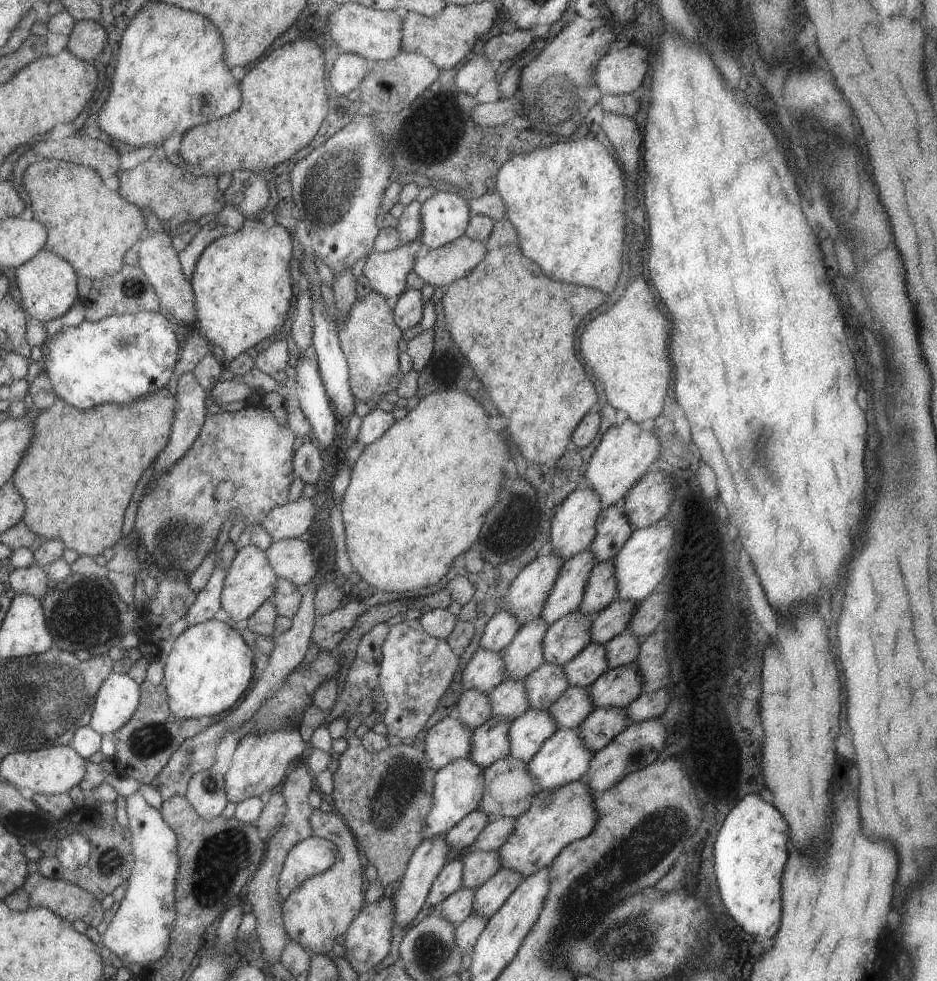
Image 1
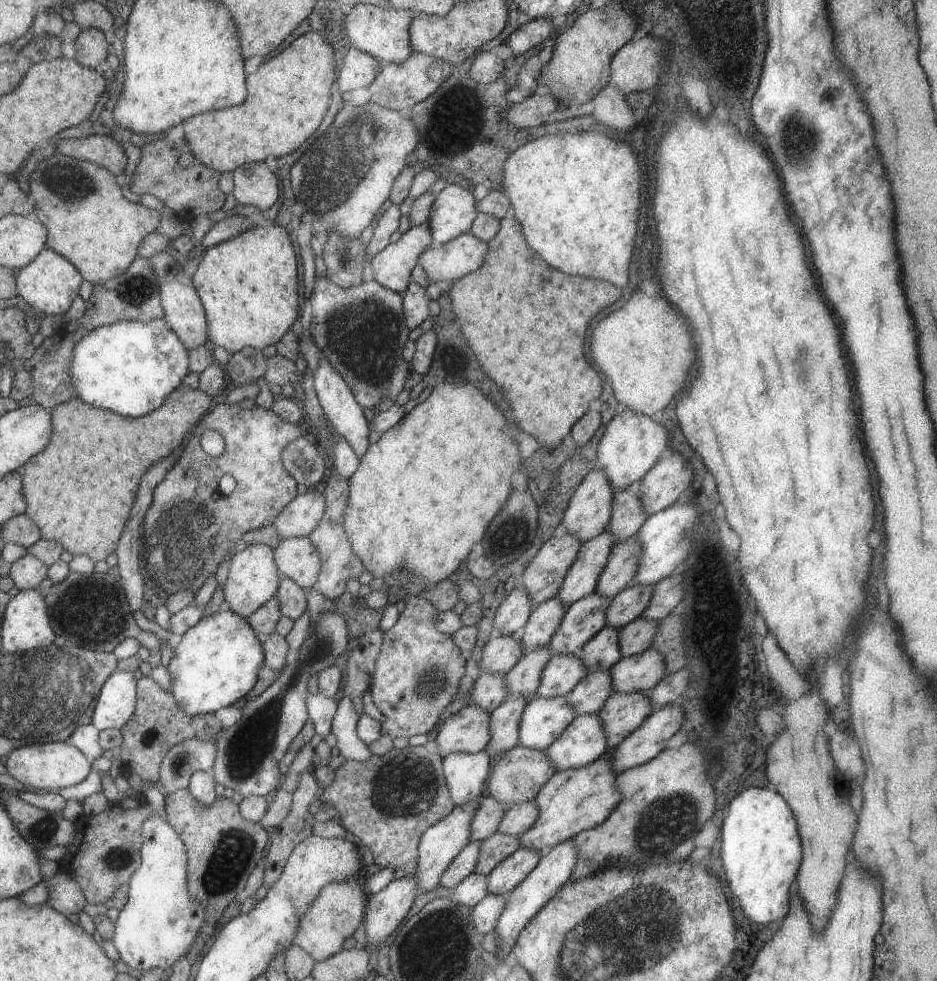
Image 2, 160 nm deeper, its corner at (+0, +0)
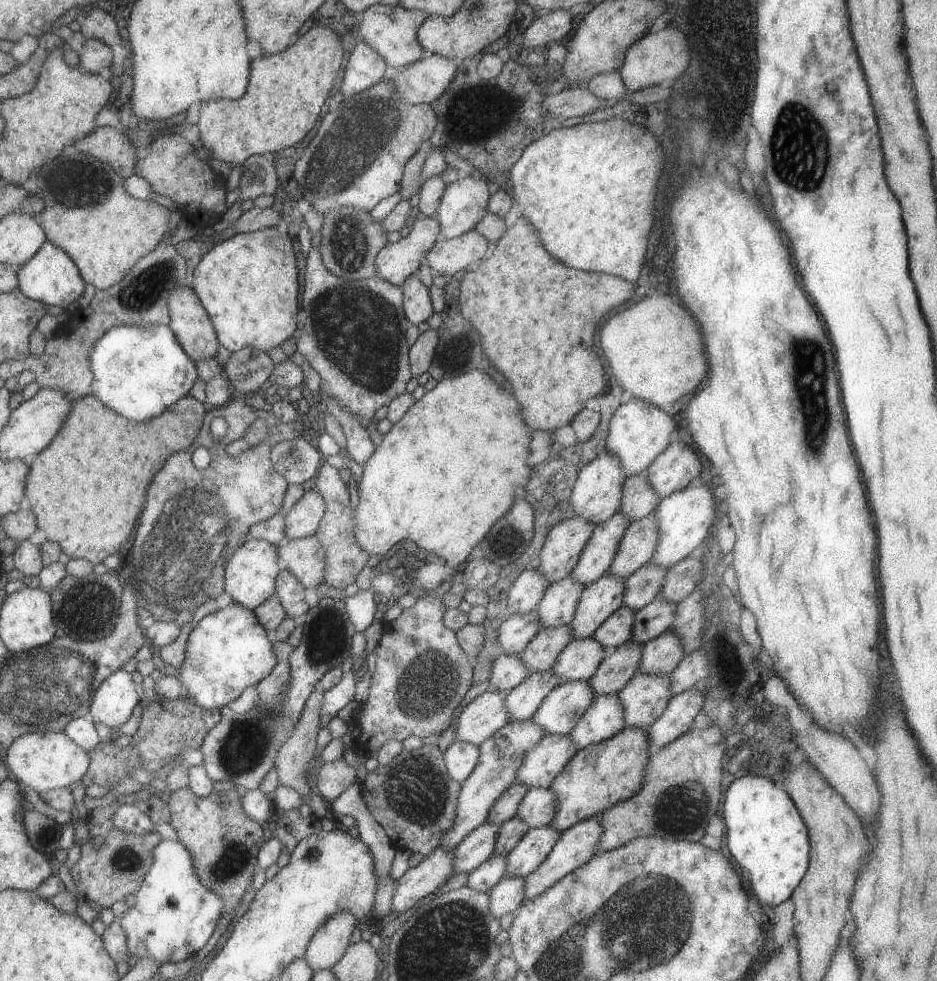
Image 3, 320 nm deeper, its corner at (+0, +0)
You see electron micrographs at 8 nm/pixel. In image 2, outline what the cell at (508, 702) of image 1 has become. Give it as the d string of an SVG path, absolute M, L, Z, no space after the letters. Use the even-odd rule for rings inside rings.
M549 644L525 650L519 660L503 676L508 688L508 696L531 695L540 683L540 674L549 659L557 654Z

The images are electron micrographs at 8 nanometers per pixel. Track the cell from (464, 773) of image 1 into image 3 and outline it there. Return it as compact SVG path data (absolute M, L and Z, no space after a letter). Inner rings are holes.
M467 742L452 743L442 754L449 778L459 784L463 782L475 768L479 754L478 746Z

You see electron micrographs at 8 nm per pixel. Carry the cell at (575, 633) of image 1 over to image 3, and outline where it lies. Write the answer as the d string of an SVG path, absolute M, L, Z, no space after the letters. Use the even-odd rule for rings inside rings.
M606 573L595 582L584 586L577 600L573 619L569 622L569 632L573 640L591 637L593 632L622 606L623 582L621 578L613 578L613 574Z

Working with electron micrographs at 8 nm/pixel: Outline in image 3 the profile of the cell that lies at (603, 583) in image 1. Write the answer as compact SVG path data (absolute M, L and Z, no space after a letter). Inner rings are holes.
M651 512L645 518L639 518L628 524L615 550L608 573L613 574L613 578L625 580L629 574L650 563L655 546L657 533Z

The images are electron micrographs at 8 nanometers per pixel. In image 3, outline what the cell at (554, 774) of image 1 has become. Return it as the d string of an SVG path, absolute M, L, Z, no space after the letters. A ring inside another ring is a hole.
M617 694L594 696L585 714L573 730L569 732L569 742L573 742L575 750L597 744L612 738L624 728L621 706L617 702Z

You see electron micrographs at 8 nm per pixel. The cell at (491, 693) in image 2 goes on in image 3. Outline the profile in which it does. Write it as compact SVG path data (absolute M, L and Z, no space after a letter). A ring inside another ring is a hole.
M502 653L489 668L489 688L497 692L509 692L529 673L529 670L523 666L523 662L519 660L519 656L515 654L509 656L509 654Z

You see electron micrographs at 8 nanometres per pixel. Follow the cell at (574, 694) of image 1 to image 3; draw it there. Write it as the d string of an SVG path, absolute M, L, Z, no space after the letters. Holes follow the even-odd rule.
M627 640L625 644L607 650L596 672L587 680L593 696L618 694L622 687L637 673L642 645Z

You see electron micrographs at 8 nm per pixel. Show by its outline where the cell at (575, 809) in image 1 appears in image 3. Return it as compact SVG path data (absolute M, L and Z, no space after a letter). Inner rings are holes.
M624 727L612 738L578 750L549 786L556 802L555 815L549 826L562 833L573 824L601 815L617 802L638 794L645 776L645 762L649 758L648 747L645 730Z

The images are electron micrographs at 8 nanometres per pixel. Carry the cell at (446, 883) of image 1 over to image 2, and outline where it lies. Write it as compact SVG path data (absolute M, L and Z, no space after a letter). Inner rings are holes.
M469 841L463 849L453 858L453 861L447 866L447 869L439 878L439 886L452 889L464 880L469 874L474 873L473 868L479 858L479 848L482 841Z

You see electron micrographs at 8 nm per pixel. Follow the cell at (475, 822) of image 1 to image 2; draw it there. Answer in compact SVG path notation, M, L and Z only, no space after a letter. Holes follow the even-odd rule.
M485 797L479 803L471 821L470 841L482 841L491 836L492 832L497 831L505 810L504 806L493 797Z

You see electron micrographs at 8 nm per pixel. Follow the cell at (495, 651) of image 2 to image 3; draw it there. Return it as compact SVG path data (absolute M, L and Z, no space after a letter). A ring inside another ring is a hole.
M535 611L510 614L497 628L497 642L503 654L519 656L539 631L539 618Z

